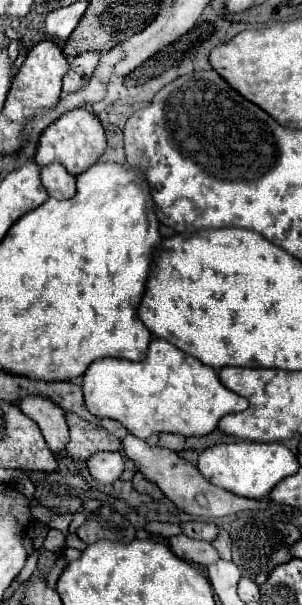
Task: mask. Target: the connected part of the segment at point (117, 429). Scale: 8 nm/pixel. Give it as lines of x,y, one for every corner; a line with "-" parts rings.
100,419
98,425
102,425
108,433
112,433
112,435
118,437
118,439
124,439
124,437
128,435
128,429
122,427
122,423
118,423
118,421
114,421
114,419

